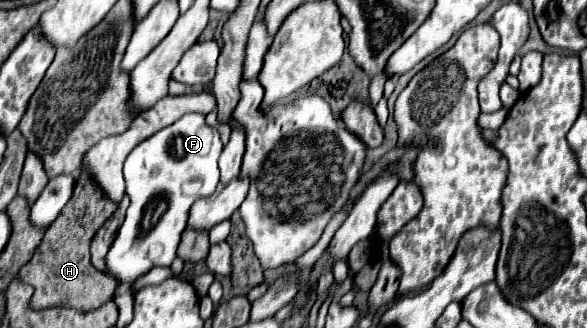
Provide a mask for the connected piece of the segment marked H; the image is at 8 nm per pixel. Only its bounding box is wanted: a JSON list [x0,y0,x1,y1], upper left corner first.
[20,172,118,312]

